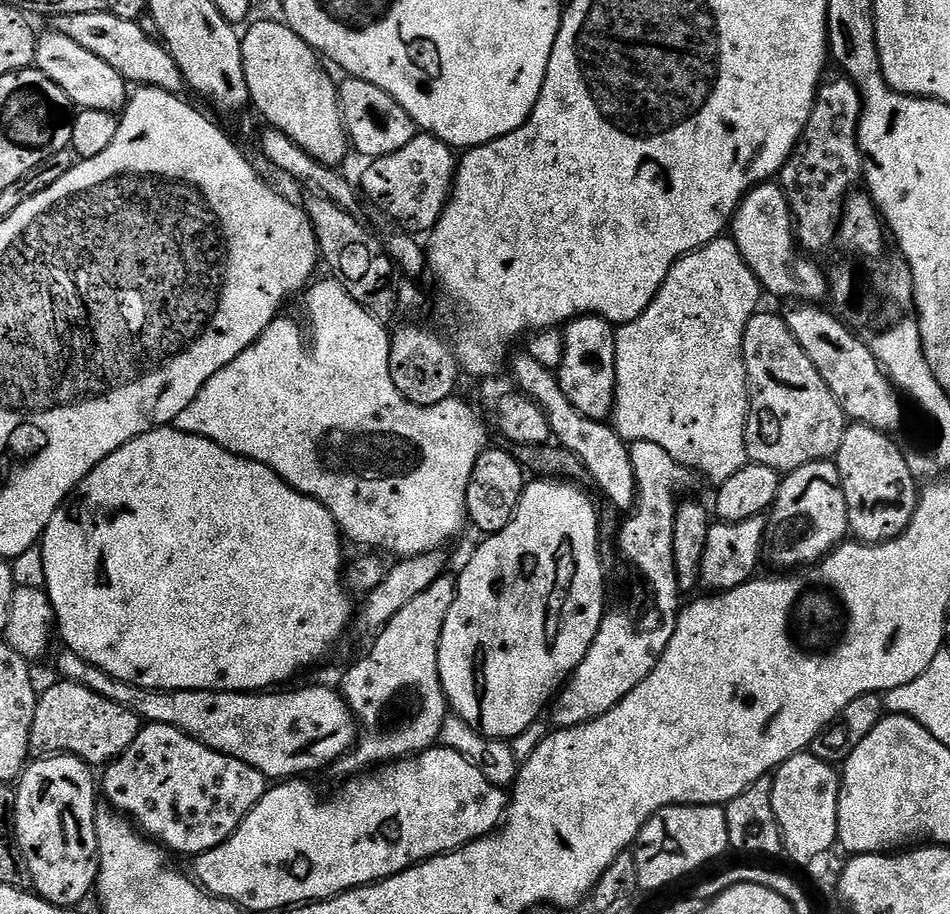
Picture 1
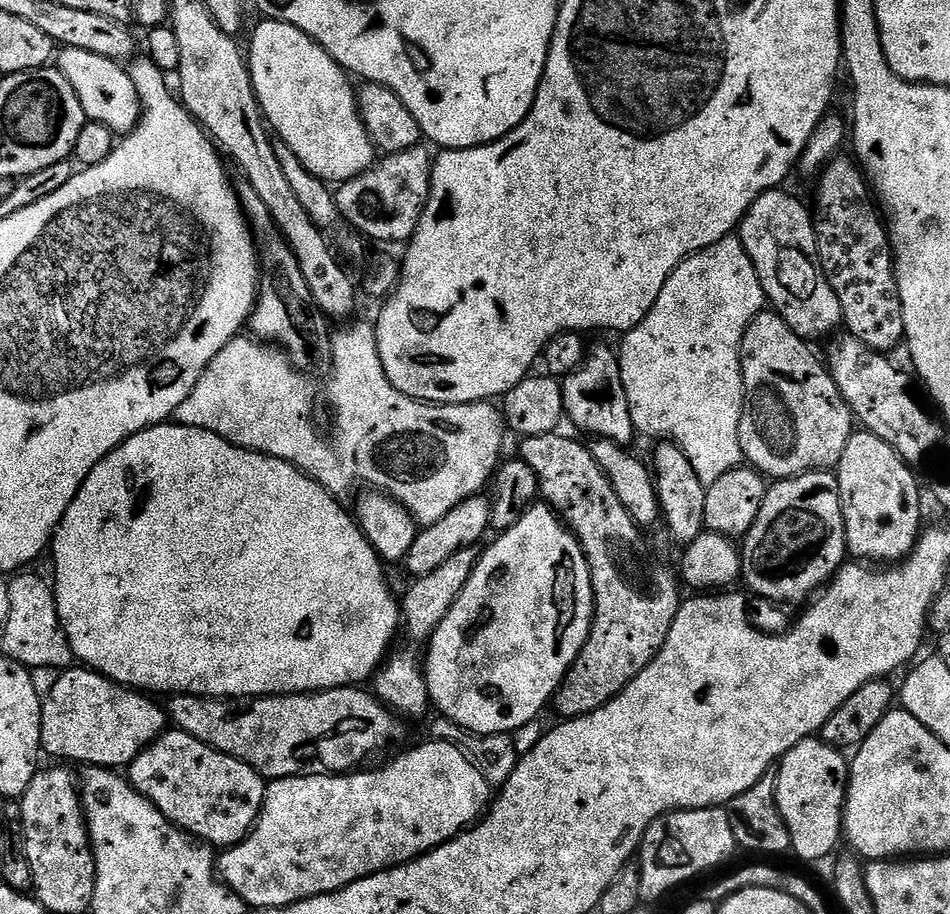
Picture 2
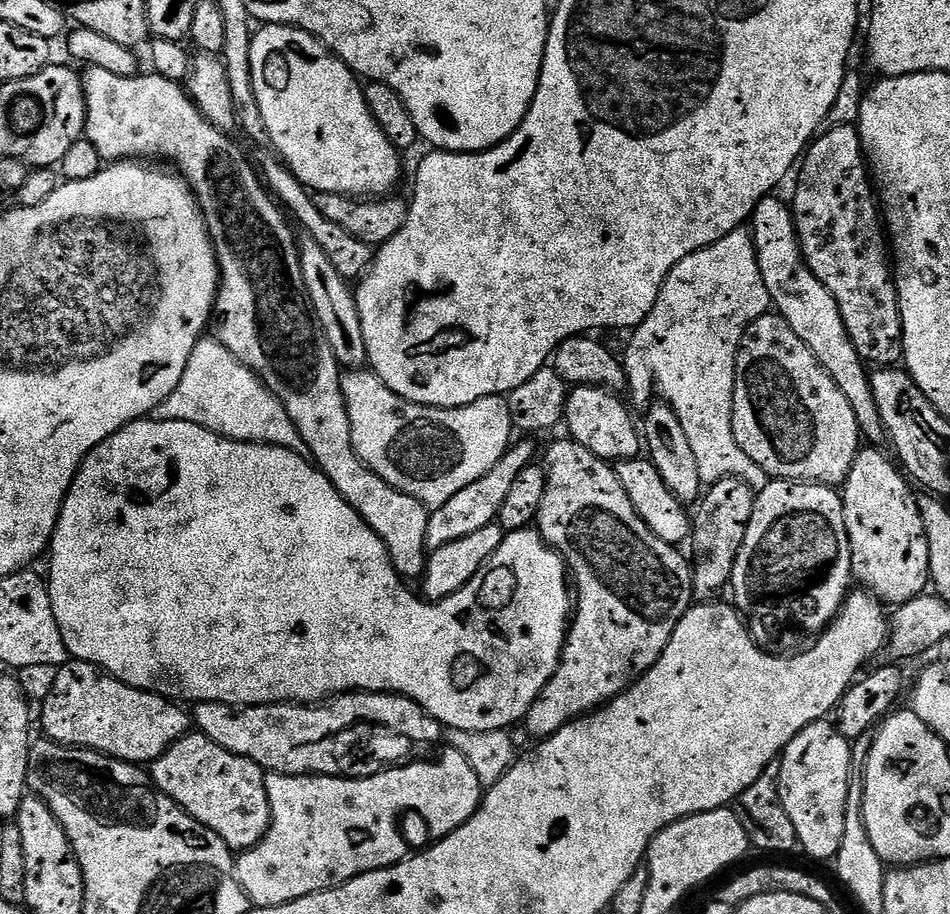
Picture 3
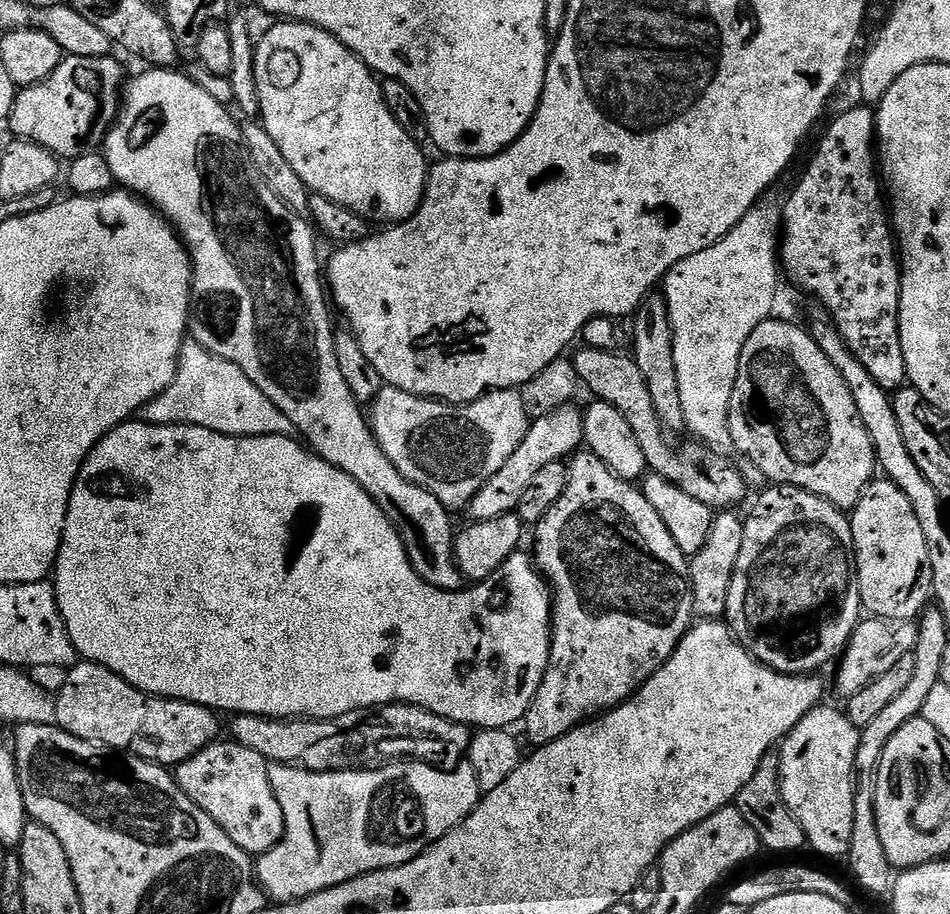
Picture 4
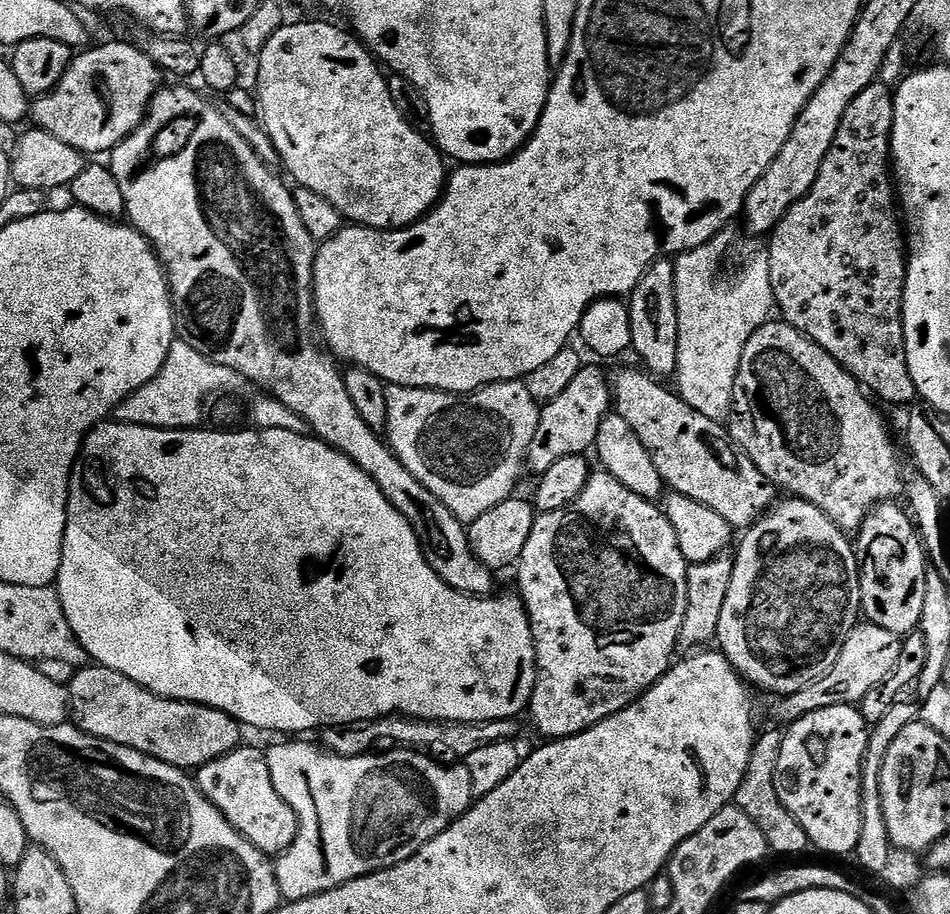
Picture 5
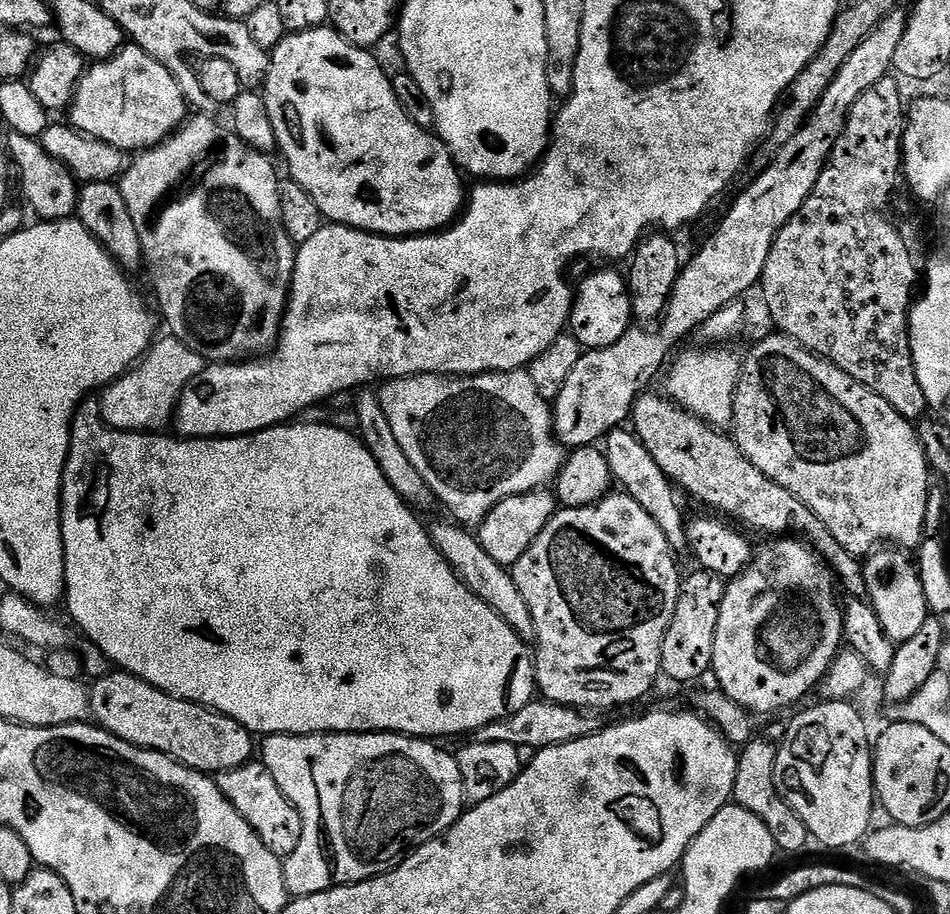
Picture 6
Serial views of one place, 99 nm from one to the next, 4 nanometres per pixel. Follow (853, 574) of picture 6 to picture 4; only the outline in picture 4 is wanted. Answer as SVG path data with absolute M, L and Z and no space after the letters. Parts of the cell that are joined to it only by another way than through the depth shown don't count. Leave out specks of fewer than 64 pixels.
M581 347L577 356L571 357L574 370L578 370L578 378L585 389L593 392L595 399L601 404L614 406L630 422L630 430L634 430L634 438L638 438L638 446L642 446L642 454L646 454L649 469L655 475L666 478L674 486L678 486L690 498L698 498L707 508L713 510L732 510L744 500L750 491L750 485L744 479L739 467L728 461L725 453L717 452L707 444L691 442L680 444L675 448L660 425L658 414L654 412L654 402L650 402L650 390L646 390L646 378L642 378L642 370L638 370L635 359L631 355L606 348Z

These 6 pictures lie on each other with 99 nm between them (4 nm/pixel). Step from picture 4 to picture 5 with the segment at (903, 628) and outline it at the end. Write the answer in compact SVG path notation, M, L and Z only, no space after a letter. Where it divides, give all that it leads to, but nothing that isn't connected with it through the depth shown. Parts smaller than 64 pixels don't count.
M857 623L842 646L842 654L838 654L838 662L834 662L828 673L810 686L789 696L779 697L772 708L773 718L781 720L784 726L790 726L806 718L806 714L814 714L814 710L826 710L826 706L859 705L866 694L870 694L870 690L884 683L884 679L892 673L902 654L903 645L904 641L898 634L882 630L882 626Z

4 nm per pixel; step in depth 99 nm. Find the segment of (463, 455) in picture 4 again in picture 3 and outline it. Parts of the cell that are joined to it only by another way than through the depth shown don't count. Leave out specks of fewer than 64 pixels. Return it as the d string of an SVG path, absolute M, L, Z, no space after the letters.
M371 370L353 371L343 377L344 398L348 401L348 410L352 417L354 429L354 447L360 454L360 459L368 465L372 471L377 472L391 488L396 488L399 492L410 494L415 500L420 500L429 509L441 508L458 490L466 490L470 482L478 482L504 455L508 452L514 440L514 429L510 418L510 406L504 396L487 396L473 404L467 404L465 408L431 408L425 404L411 404L408 400L403 400L394 390L390 390L383 384L380 377Z

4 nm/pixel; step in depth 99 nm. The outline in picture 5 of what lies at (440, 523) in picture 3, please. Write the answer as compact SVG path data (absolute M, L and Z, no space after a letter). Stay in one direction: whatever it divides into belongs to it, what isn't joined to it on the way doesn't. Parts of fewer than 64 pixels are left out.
M581 367L580 373L574 377L574 382L570 382L570 386L566 386L566 390L558 394L558 398L541 407L538 430L528 451L527 471L539 474L550 470L550 466L554 466L554 462L561 458L585 455L595 445L598 426L602 426L612 407L609 377L604 377L600 368Z

